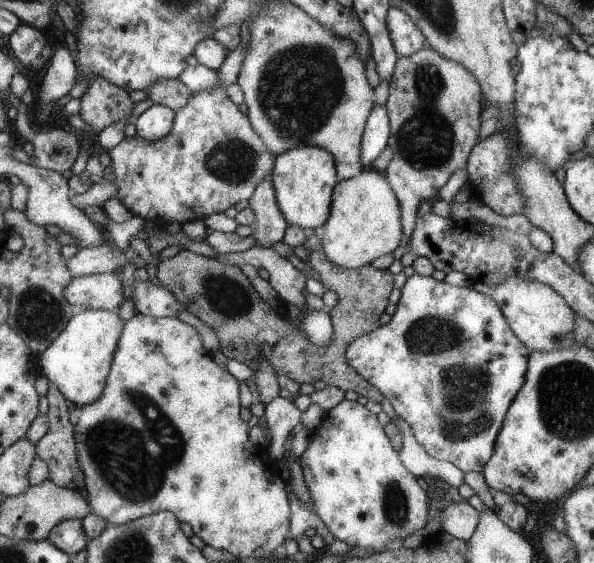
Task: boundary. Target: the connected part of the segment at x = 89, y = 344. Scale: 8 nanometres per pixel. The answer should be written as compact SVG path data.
M85 309L70 317L64 329L55 337L54 341L43 352L36 355L37 364L42 373L60 390L69 404L81 408L96 401L104 392L109 367L112 365L113 355L117 349L117 341L121 337L122 319L113 310Z

